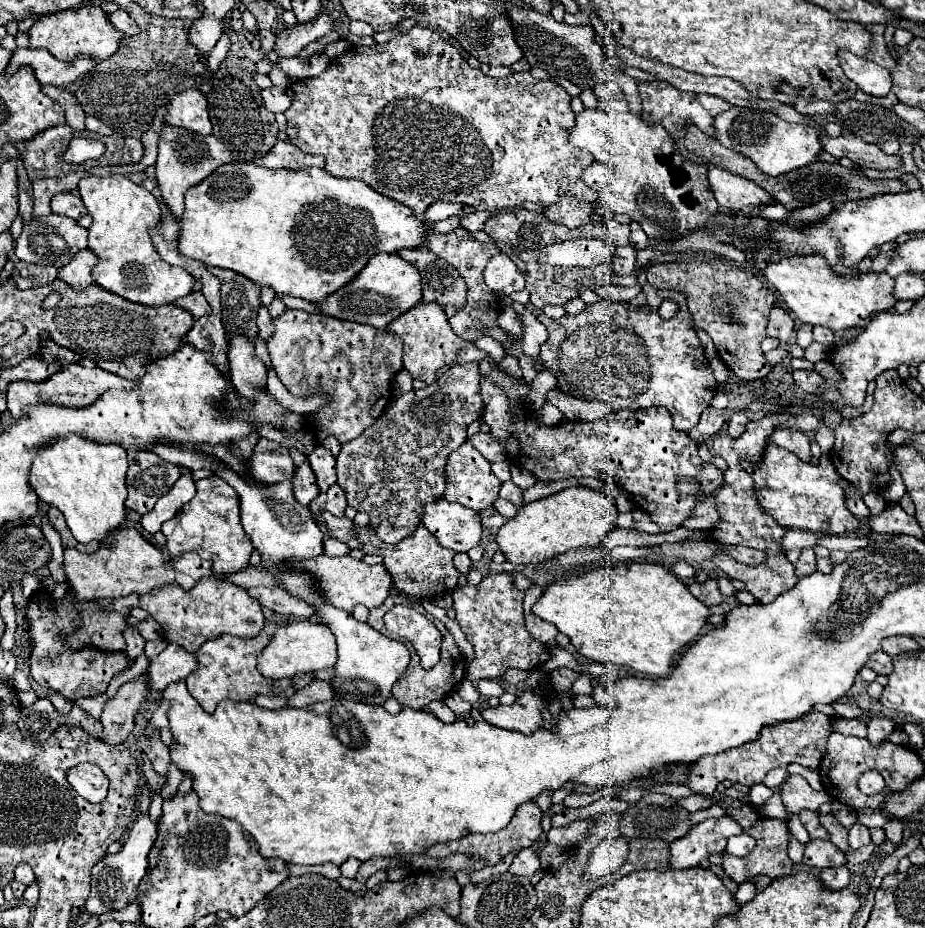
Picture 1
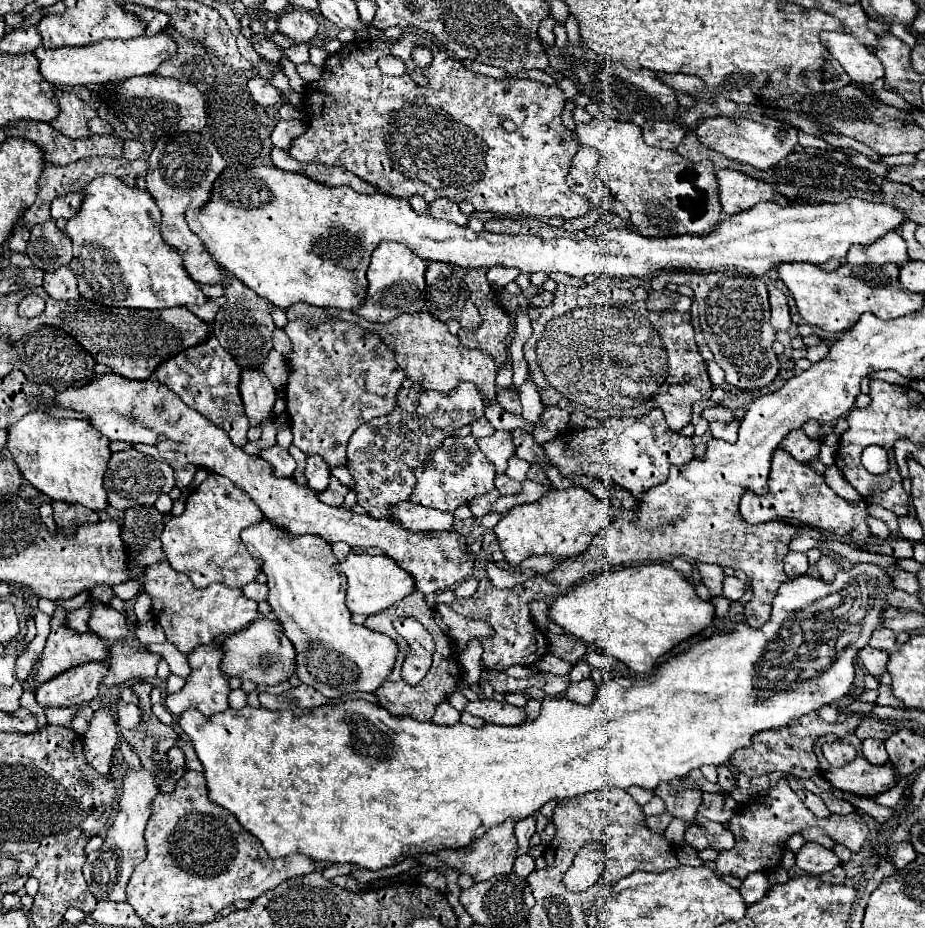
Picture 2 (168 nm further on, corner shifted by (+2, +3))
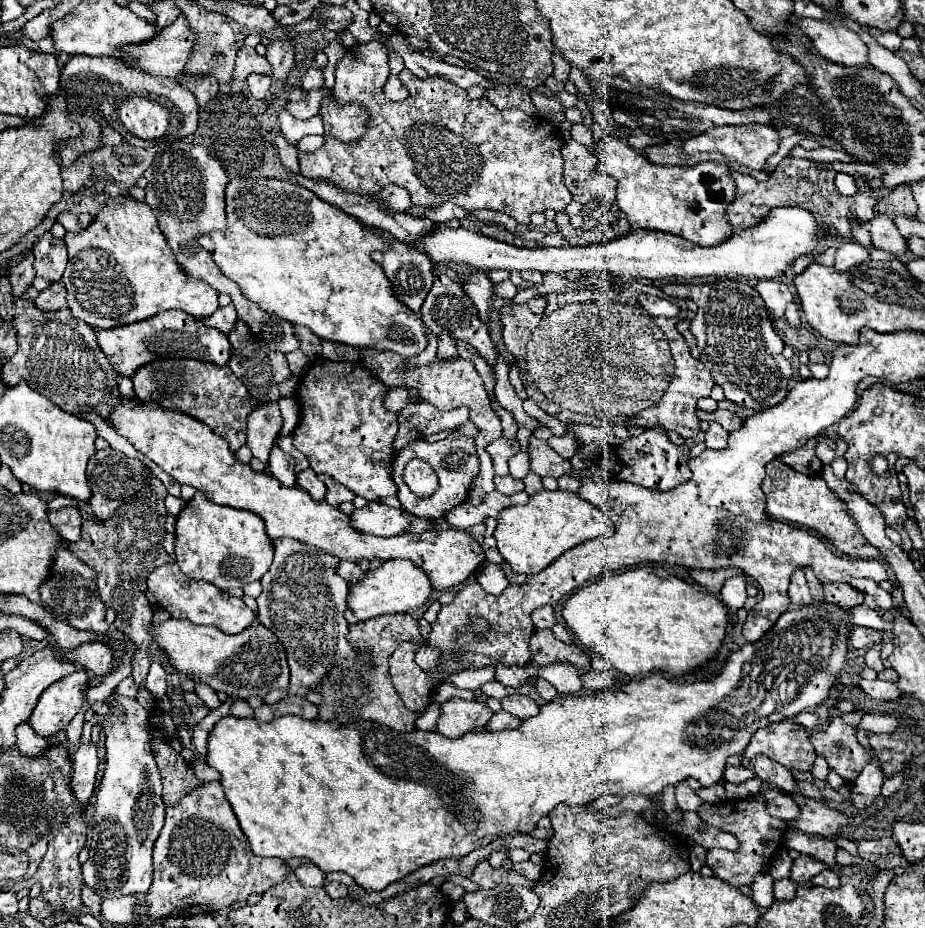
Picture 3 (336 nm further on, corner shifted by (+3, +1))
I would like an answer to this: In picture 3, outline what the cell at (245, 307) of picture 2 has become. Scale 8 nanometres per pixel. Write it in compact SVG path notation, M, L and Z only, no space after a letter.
M241 319L235 321L235 329L231 329L227 333L227 339L229 339L231 349L233 349L231 359L229 359L229 367L249 387L251 401L253 403L261 403L261 401L269 401L269 399L279 401L281 399L279 381L287 379L291 375L285 355L273 353L269 347L261 345L261 341L257 341L257 337L253 337L249 333L249 325L245 325L245 321L241 321Z

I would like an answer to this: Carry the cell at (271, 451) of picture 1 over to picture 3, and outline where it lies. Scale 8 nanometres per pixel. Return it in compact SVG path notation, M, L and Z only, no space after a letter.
M273 445L269 455L269 473L277 477L283 485L293 487L295 485L295 473L293 473L293 461L287 453L283 453L277 445Z

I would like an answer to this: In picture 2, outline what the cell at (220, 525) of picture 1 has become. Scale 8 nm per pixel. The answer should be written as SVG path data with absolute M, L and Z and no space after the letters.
M208 475L202 485L190 493L186 499L186 509L182 515L172 517L162 533L164 553L170 565L188 575L196 587L208 587L218 581L228 587L242 589L252 583L262 571L262 561L252 557L244 547L240 533L244 527L256 525L264 519L258 505L234 487L230 479L220 475Z

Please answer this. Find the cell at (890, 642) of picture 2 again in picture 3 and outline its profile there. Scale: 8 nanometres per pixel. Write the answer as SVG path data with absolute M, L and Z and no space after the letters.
M853 627L849 645L861 649L861 647L879 645L881 641L883 641L883 633L881 631L875 631L875 629L869 629L869 627Z

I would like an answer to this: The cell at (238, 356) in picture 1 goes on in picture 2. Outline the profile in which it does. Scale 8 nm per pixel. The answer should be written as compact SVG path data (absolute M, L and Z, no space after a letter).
M242 371L240 391L242 391L242 401L244 401L244 409L246 409L250 427L262 425L266 419L274 417L276 391L264 373Z

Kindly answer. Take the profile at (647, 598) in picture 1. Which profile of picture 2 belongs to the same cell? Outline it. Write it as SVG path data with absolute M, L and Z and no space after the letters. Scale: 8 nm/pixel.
M642 563L596 575L574 587L552 603L548 615L566 633L622 661L634 673L648 675L670 649L710 627L714 605L702 601L680 571L662 563Z

